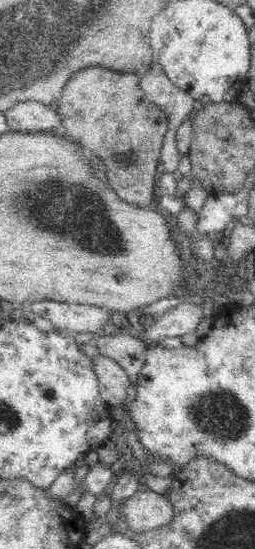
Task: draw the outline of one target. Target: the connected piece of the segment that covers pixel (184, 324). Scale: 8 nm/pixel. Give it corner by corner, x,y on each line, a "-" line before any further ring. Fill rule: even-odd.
181,302
175,309
167,311
161,317
155,317
155,323
149,325
140,337
144,336
156,344
167,337
181,337
185,333
195,332
197,326
208,315
206,308
193,303

